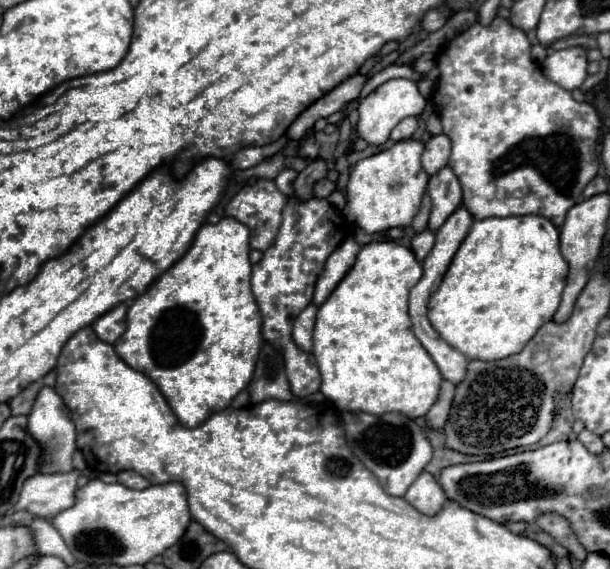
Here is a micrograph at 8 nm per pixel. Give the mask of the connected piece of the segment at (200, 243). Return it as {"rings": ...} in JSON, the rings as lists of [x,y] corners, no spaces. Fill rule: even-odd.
{"rings":[[[222,218],[218,224],[204,224],[198,232],[196,232],[196,238],[190,246],[190,250],[170,268],[166,270],[148,290],[146,294],[142,294],[140,298],[136,298],[130,308],[128,308],[128,314],[126,314],[126,332],[118,338],[118,342],[114,344],[118,356],[128,364],[132,366],[134,370],[146,374],[158,388],[160,392],[164,394],[166,402],[170,404],[172,412],[178,416],[180,424],[186,426],[186,428],[196,428],[200,426],[208,416],[212,416],[214,412],[220,412],[224,410],[232,398],[242,392],[242,388],[248,386],[252,374],[254,374],[254,366],[256,366],[256,360],[258,360],[258,352],[260,352],[260,344],[262,344],[262,316],[260,316],[260,310],[258,310],[258,304],[254,300],[254,294],[250,290],[250,272],[252,272],[252,264],[250,264],[250,230],[236,222],[234,218]]]}

